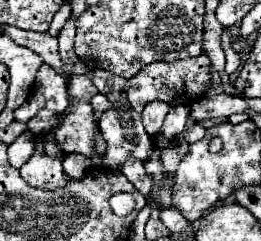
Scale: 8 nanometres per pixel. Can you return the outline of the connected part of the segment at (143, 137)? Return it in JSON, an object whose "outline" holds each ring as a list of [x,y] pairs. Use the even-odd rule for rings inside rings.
{"outline":[[[79,60],[74,64],[72,75],[81,75],[83,72],[93,78],[95,86],[99,88],[99,92],[105,94],[107,100],[111,102],[111,108],[109,108],[107,112],[103,112],[103,116],[101,116],[101,120],[99,120],[99,130],[101,130],[103,138],[107,140],[107,154],[105,154],[105,158],[103,158],[103,164],[109,166],[113,172],[119,172],[119,164],[121,164],[123,160],[127,160],[127,158],[131,158],[131,156],[133,156],[133,158],[139,158],[139,160],[147,158],[147,156],[153,152],[153,142],[151,142],[151,136],[149,136],[149,134],[145,132],[145,128],[143,128],[141,114],[135,112],[135,110],[131,108],[131,104],[127,102],[127,94],[125,94],[125,90],[127,90],[127,80],[121,78],[121,76],[117,76],[117,74],[113,74],[113,72],[109,72],[109,70],[89,70],[89,68]]]}

